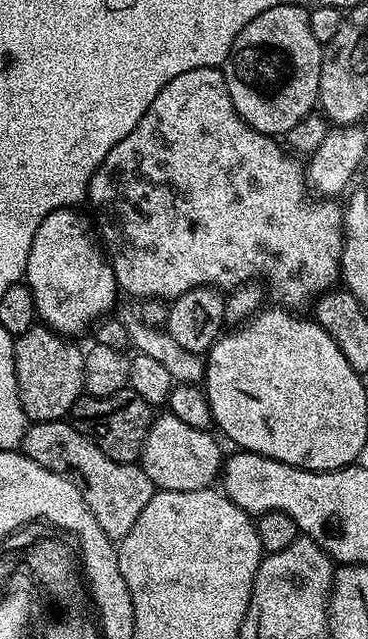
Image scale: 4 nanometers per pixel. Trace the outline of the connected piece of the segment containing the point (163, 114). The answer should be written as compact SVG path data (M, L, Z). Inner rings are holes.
M220 67L187 70L187 74L179 74L179 78L171 78L171 82L167 82L167 86L163 86L163 90L159 90L155 102L151 102L147 114L143 114L139 126L135 126L135 130L131 130L131 134L127 134L127 138L123 138L123 142L116 144L111 150L111 154L107 154L107 158L103 158L103 162L95 170L89 183L87 204L93 207L93 212L97 215L95 228L103 241L107 259L113 265L118 289L122 293L130 292L131 295L137 296L138 301L164 300L172 302L192 288L208 286L218 290L232 290L240 288L242 284L256 281L258 279L256 276L262 276L265 279L264 287L267 289L268 295L272 299L274 296L277 299L274 301L286 310L301 310L301 307L309 299L312 301L330 291L338 283L341 275L342 205L333 198L308 200L305 197L307 172L302 161L296 155L286 151L284 147L281 149L277 144L280 143L274 137L255 130L237 113L231 102L231 94L227 90L224 71Z

